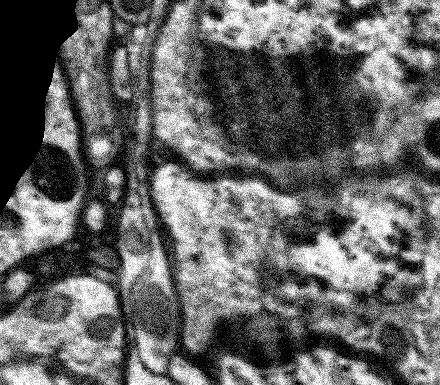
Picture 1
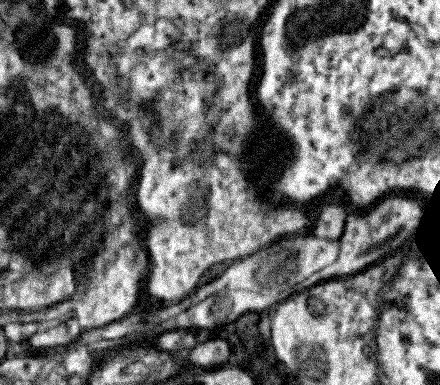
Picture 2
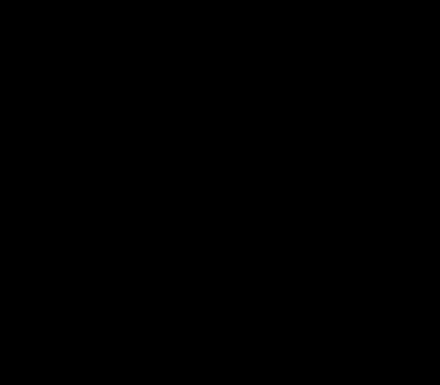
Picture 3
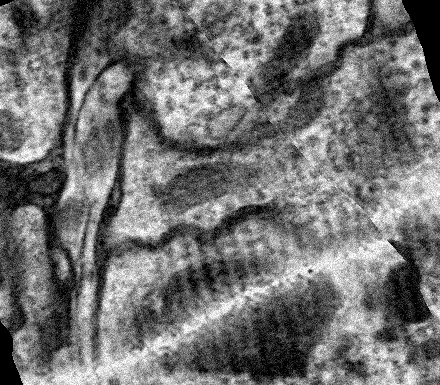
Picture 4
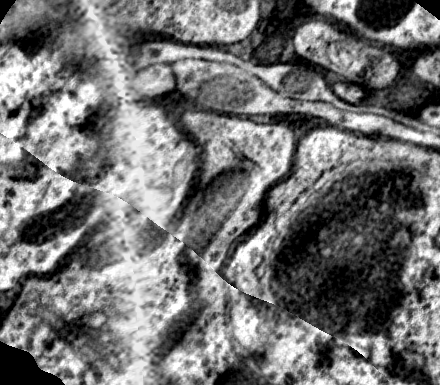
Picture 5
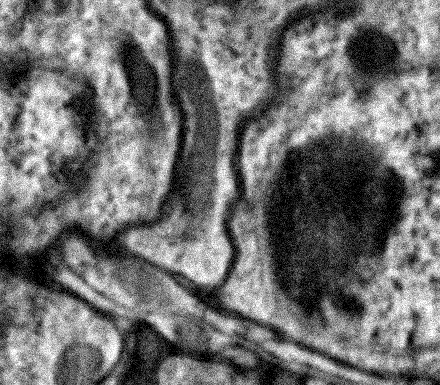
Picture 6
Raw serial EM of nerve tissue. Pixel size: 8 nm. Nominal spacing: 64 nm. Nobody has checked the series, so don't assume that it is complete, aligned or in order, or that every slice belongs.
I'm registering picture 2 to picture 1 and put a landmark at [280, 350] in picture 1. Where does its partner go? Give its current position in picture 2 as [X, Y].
[284, 131]

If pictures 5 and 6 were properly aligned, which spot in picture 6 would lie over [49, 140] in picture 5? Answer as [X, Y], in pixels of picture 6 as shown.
[40, 123]

